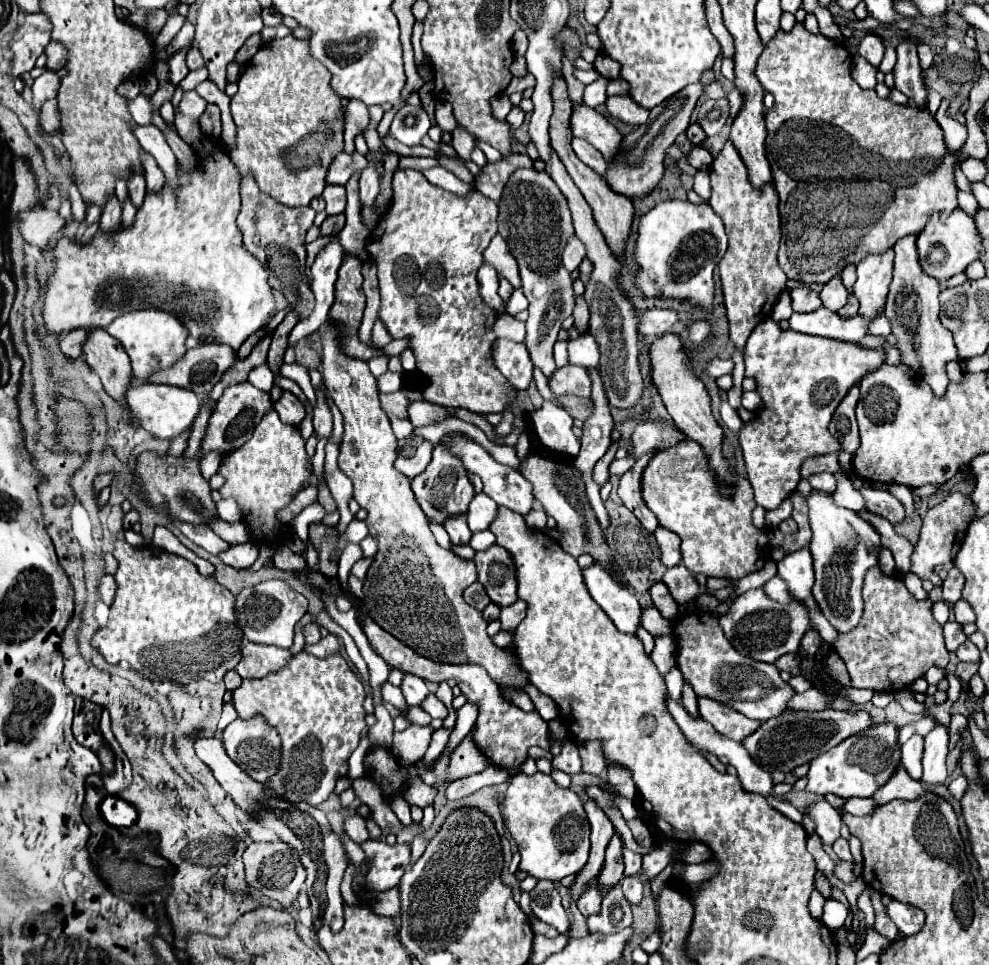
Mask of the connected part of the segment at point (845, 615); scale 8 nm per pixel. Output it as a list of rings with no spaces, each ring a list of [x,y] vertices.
[[[811,491],[807,497],[809,503],[809,523],[811,523],[811,555],[815,569],[815,587],[813,597],[819,603],[823,615],[837,631],[851,631],[863,613],[863,575],[869,567],[877,565],[877,555],[881,551],[881,535],[877,529],[865,521],[857,511],[843,509],[835,505],[833,493],[829,491]]]

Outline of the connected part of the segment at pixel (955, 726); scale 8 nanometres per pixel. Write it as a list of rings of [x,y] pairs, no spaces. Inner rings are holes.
[[[953,715],[951,723],[949,723],[949,745],[953,749],[953,745],[957,745],[957,741],[961,739],[961,733],[967,729],[967,717],[963,715]]]

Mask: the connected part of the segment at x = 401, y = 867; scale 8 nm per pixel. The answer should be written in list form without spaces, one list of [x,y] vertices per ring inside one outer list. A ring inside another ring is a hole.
[[[367,839],[361,843],[361,847],[369,863],[365,879],[373,891],[387,891],[395,887],[401,881],[405,869],[411,867],[411,845],[407,843],[389,847],[381,839]]]

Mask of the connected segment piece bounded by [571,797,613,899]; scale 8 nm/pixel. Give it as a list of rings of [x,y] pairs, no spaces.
[[[587,799],[583,803],[589,825],[591,825],[591,853],[589,853],[589,861],[587,865],[579,871],[575,883],[571,885],[571,897],[579,899],[581,893],[585,891],[587,881],[591,881],[603,867],[603,859],[605,859],[605,847],[613,835],[613,823],[609,821],[609,817],[605,815],[605,811],[601,811],[601,807],[597,807],[595,799]]]

